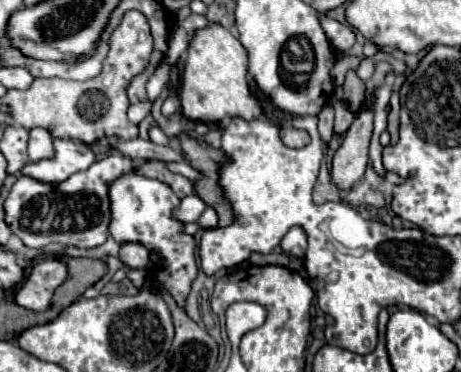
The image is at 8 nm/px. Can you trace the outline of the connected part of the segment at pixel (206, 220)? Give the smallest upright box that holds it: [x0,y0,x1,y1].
[198,207,218,229]

